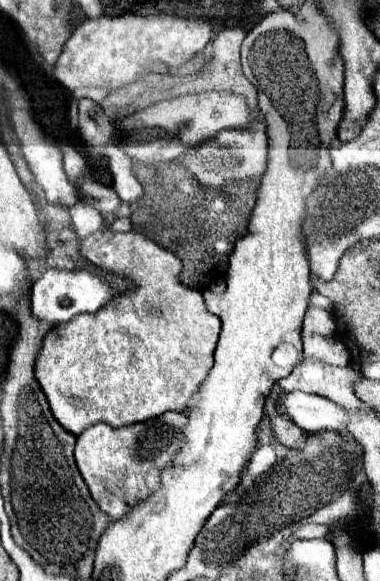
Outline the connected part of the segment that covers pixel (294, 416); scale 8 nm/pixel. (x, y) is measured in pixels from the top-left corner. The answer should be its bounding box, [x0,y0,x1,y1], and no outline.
[285,392,349,432]

